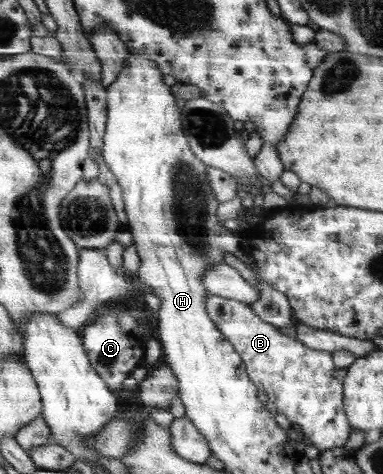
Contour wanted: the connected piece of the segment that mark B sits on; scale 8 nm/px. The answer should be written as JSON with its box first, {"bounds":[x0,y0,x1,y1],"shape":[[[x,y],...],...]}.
{"bounds":[208,293,352,452],"shape":[[[209,293],[208,311],[224,337],[235,344],[251,380],[267,394],[283,422],[298,425],[319,452],[348,443],[352,428],[344,401],[345,385],[334,377],[337,367],[332,352],[312,349],[286,329],[262,321],[248,303]]]}

